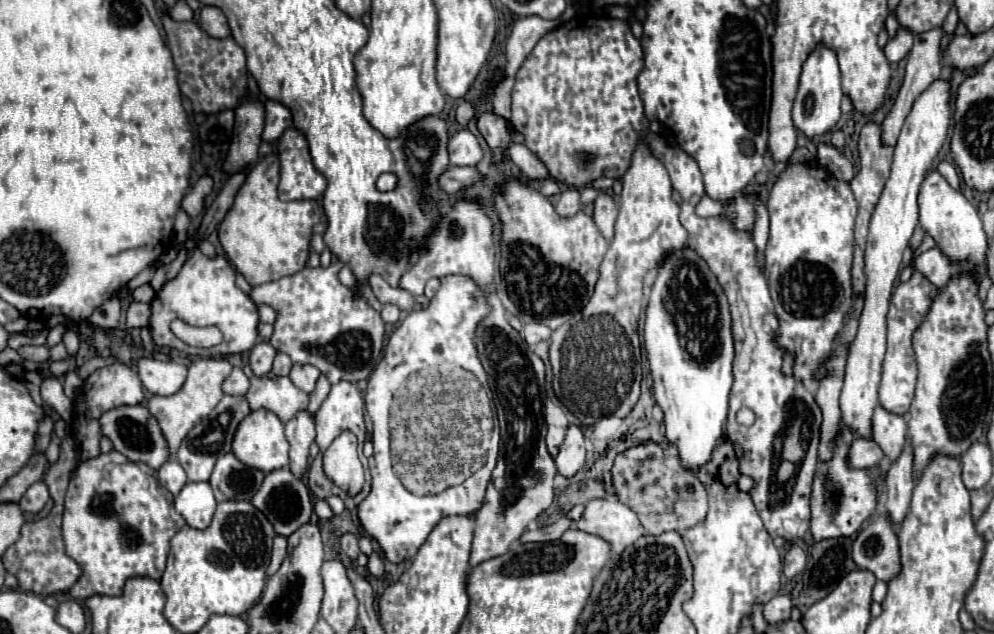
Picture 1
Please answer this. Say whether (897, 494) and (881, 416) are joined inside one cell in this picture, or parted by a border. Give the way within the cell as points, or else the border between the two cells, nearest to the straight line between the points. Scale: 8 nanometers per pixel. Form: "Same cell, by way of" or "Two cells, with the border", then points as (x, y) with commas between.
Two cells, with the border (889, 463), (894, 462), (902, 454), (903, 448), (906, 446), (908, 439)

